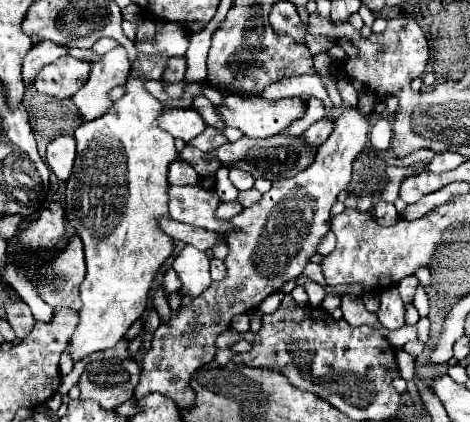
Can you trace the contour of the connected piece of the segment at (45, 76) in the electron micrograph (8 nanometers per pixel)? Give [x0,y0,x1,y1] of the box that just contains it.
[34,55,90,99]

